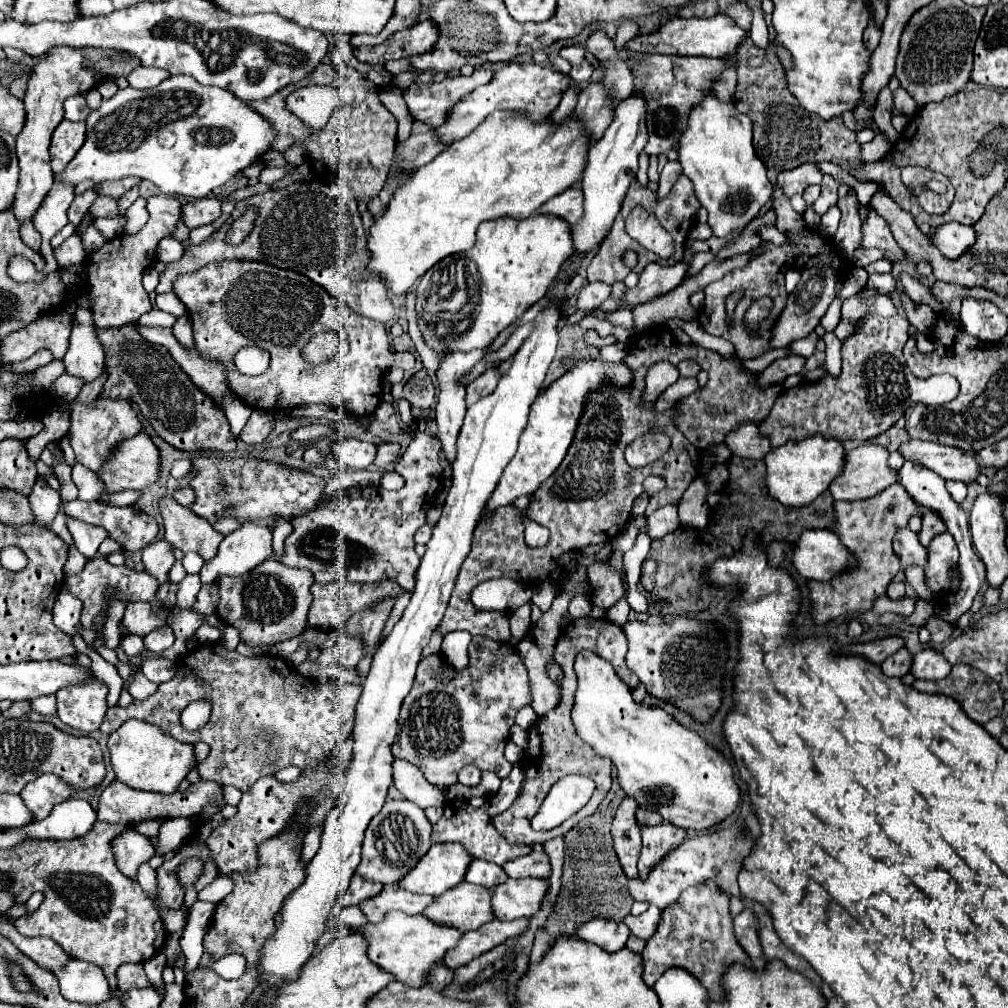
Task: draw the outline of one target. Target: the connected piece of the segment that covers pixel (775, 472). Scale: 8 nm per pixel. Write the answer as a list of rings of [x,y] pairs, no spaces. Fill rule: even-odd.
[[[816,433],[802,441],[788,441],[766,455],[766,469],[768,469],[766,485],[770,497],[778,499],[782,505],[800,507],[808,505],[820,493],[824,493],[830,487],[830,483],[842,475],[844,467],[846,467],[846,449],[842,441]]]

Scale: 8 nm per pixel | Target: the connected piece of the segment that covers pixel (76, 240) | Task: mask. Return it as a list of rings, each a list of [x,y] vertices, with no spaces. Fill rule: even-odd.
[[[72,235],[68,237],[60,247],[52,249],[54,251],[54,259],[56,263],[62,267],[62,265],[74,265],[74,263],[82,263],[86,259],[84,255],[84,249],[82,249],[82,243],[80,243],[80,237],[78,235]]]

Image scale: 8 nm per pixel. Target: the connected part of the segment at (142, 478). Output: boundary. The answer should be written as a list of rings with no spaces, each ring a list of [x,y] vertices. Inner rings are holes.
[[[146,433],[114,445],[96,477],[108,493],[124,489],[146,489],[158,479],[158,449]]]

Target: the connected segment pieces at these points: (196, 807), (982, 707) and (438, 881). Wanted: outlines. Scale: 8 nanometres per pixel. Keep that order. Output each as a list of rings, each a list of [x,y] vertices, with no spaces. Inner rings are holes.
[[[112,781],[100,795],[98,801],[98,819],[106,823],[142,823],[146,819],[174,819],[174,817],[194,817],[200,815],[206,805],[218,805],[224,807],[224,793],[222,785],[214,781],[200,781],[196,785],[190,785],[188,791],[184,793],[172,793],[170,797],[162,793],[146,793],[146,791],[136,791],[130,789],[128,785],[122,785],[120,781]]]
[[[962,663],[954,665],[946,679],[940,679],[940,681],[914,681],[914,687],[922,693],[942,693],[942,695],[954,697],[962,705],[966,715],[970,715],[980,725],[984,725],[986,721],[990,721],[994,717],[998,717],[1004,706],[1003,695],[998,689],[998,685],[990,677],[986,677],[986,681],[984,681],[984,673],[980,673],[978,669],[972,669],[970,665],[962,665]]]
[[[432,845],[426,857],[422,857],[422,861],[418,861],[418,865],[404,877],[400,887],[412,893],[438,897],[464,881],[472,859],[474,857],[470,857],[470,853],[466,853],[462,845]]]

